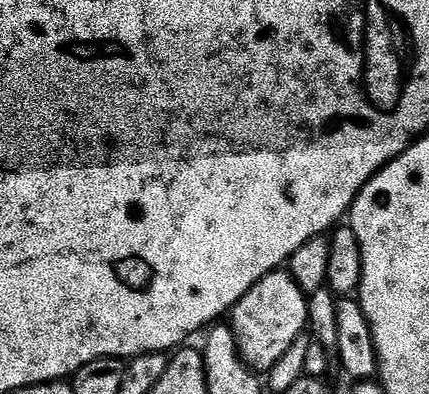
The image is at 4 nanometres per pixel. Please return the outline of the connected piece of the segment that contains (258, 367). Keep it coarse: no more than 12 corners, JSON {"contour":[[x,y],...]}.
{"contour":[[267,273],[231,312],[251,371],[268,373],[306,334],[308,298]]}

